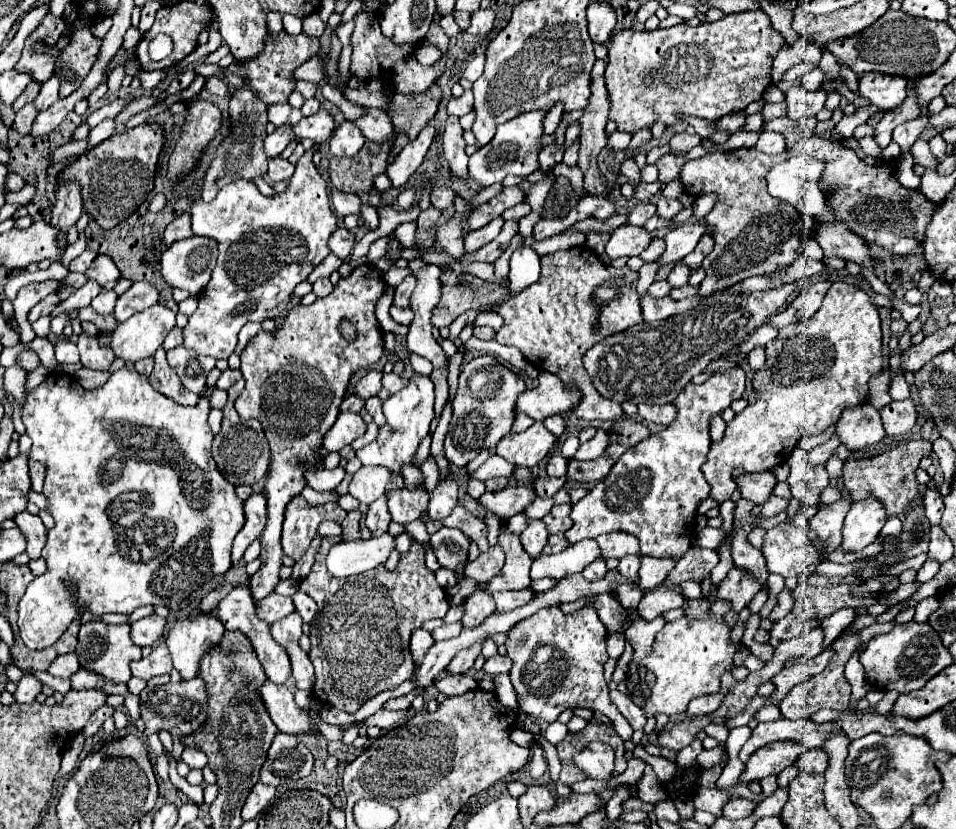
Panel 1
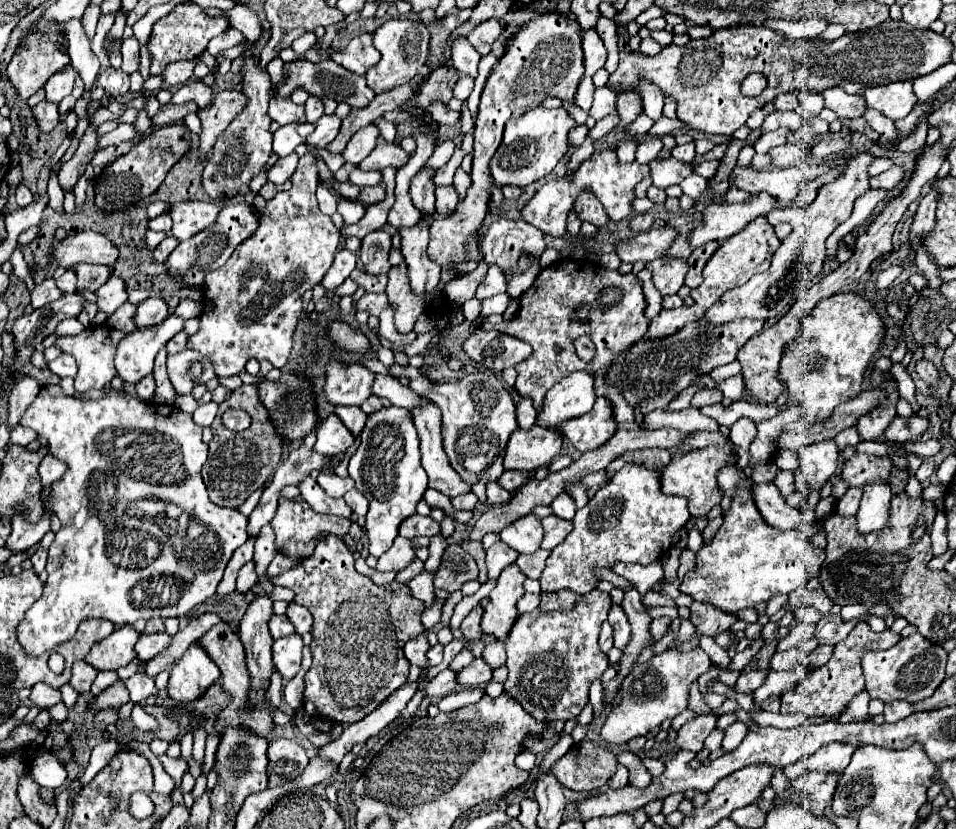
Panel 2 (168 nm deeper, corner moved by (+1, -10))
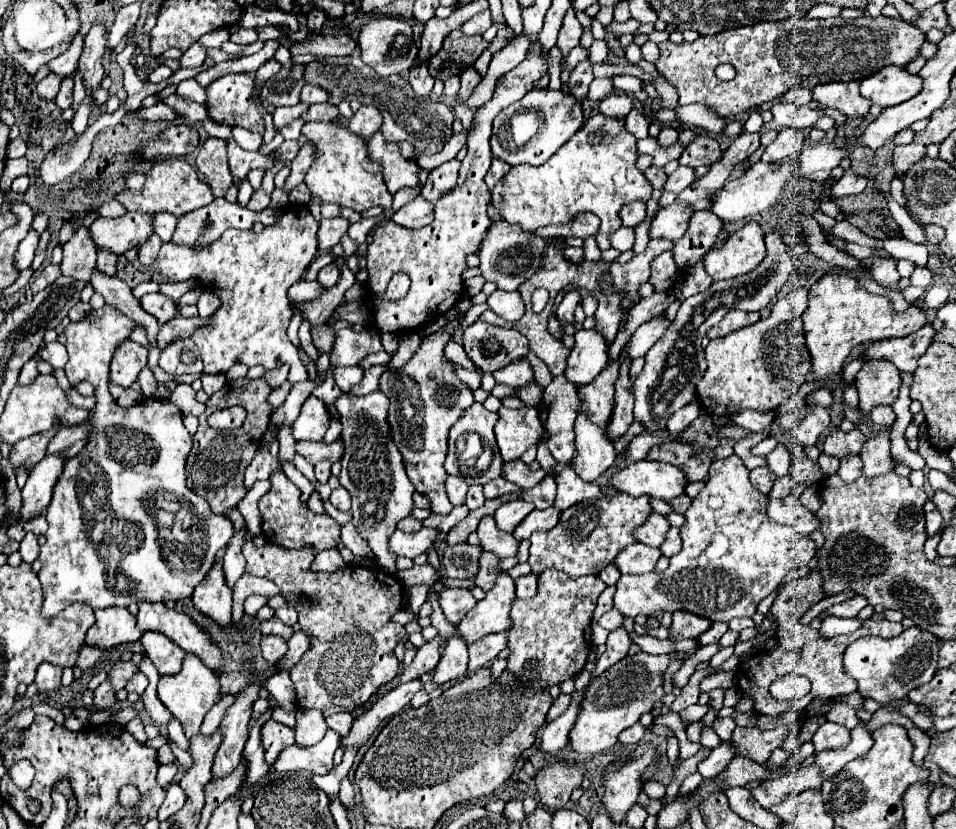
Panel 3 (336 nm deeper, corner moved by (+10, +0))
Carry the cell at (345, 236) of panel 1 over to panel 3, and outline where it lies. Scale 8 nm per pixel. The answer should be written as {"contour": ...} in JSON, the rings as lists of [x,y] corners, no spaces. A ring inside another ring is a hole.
{"contour":[[[335,263],[323,267],[317,275],[317,281],[321,283],[321,287],[333,287],[337,281],[339,281],[339,269]]]}

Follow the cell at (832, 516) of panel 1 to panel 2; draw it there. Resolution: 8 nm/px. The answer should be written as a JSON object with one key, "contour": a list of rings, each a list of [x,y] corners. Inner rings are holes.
{"contour":[[[848,489],[846,495],[838,501],[836,505],[836,513],[840,517],[854,517],[856,511],[858,511],[858,503],[860,503],[860,497],[862,497],[862,489]]]}

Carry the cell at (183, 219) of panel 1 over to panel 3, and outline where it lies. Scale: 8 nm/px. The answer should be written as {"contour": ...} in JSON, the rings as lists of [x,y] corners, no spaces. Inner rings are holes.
{"contour":[[[153,235],[145,245],[141,245],[139,249],[139,263],[141,265],[151,265],[155,259],[157,259],[157,253],[161,249],[161,239],[157,235]]]}

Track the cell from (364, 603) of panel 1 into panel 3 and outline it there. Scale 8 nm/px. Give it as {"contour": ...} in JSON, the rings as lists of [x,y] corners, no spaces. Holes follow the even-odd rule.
{"contour":[[[247,531],[245,545],[241,549],[247,559],[247,573],[255,577],[265,577],[273,581],[283,593],[295,593],[297,597],[309,599],[309,605],[295,607],[299,611],[299,623],[303,631],[311,637],[311,649],[299,659],[299,663],[291,669],[291,681],[297,691],[297,707],[301,709],[319,709],[325,717],[339,711],[353,711],[357,705],[363,705],[381,685],[389,683],[399,673],[399,661],[393,653],[397,641],[405,635],[405,627],[391,623],[393,613],[403,607],[405,587],[395,577],[385,573],[379,567],[365,569],[363,565],[347,565],[335,573],[313,573],[311,561],[315,559],[313,549],[281,549],[279,545],[265,543],[257,547],[253,543],[253,535]]]}

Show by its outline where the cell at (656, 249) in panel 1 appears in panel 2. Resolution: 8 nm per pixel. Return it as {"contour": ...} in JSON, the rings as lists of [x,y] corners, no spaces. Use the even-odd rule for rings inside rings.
{"contour":[[[654,259],[646,263],[646,269],[650,269],[654,287],[660,291],[660,295],[676,295],[684,285],[684,275],[688,271],[684,259]]]}

